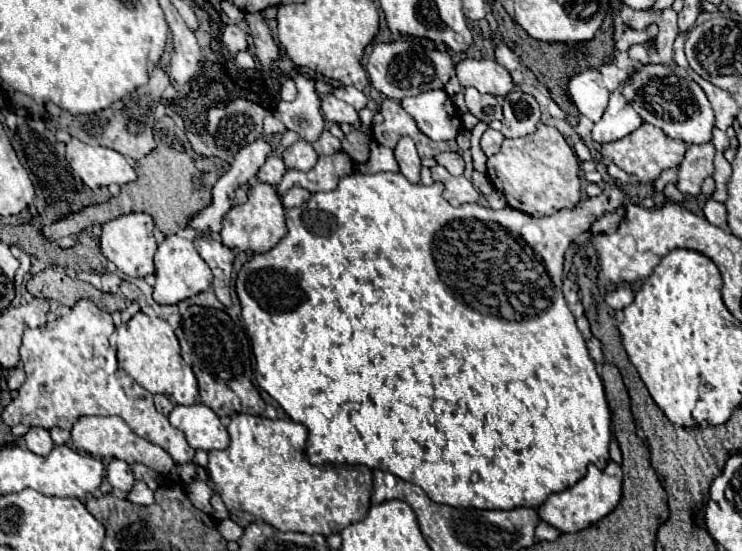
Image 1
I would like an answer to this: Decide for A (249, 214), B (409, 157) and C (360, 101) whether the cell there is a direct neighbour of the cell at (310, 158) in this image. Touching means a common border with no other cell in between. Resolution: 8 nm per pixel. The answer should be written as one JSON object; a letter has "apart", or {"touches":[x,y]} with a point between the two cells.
{"A":"apart","B":"apart","C":"apart"}

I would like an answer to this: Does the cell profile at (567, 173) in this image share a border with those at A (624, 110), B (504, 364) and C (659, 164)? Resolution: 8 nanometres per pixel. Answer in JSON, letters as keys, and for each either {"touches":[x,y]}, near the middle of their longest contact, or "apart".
{"A":"apart","B":{"touches":[544,215]},"C":"apart"}

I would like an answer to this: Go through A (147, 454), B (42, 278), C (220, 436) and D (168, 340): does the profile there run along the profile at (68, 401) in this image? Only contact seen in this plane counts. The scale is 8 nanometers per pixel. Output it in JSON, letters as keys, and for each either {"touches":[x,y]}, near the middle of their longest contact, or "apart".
{"A":{"touches":[131,431]},"B":{"touches":[71,307]},"C":{"touches":[181,431]},"D":{"touches":[123,368]}}

